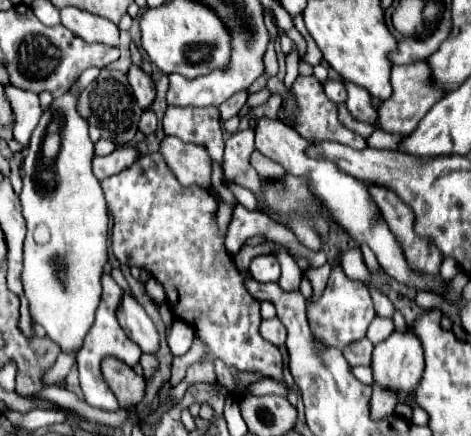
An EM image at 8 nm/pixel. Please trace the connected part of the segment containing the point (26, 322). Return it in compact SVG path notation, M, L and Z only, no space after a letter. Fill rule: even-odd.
M22 300L22 304L20 304L20 330L24 330L24 334L28 334L28 336L34 334L32 332L32 318L28 314L28 302L26 300Z

